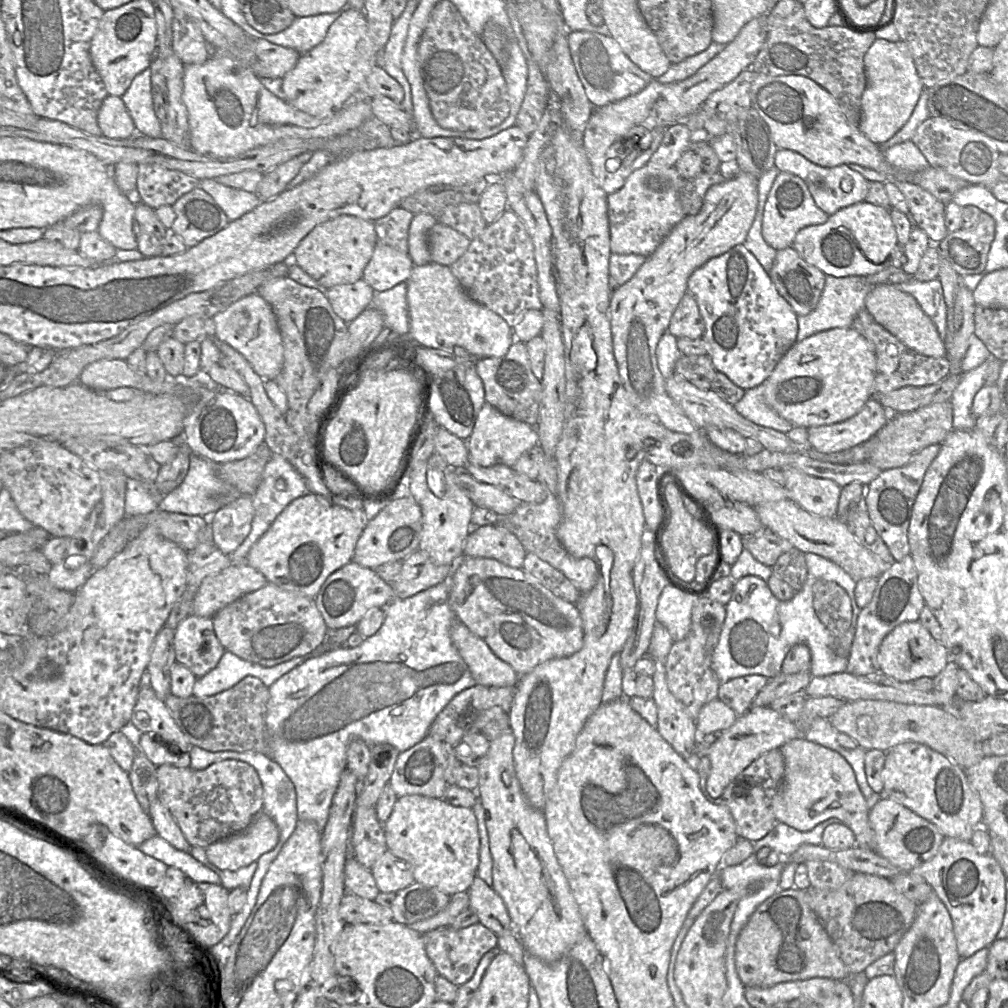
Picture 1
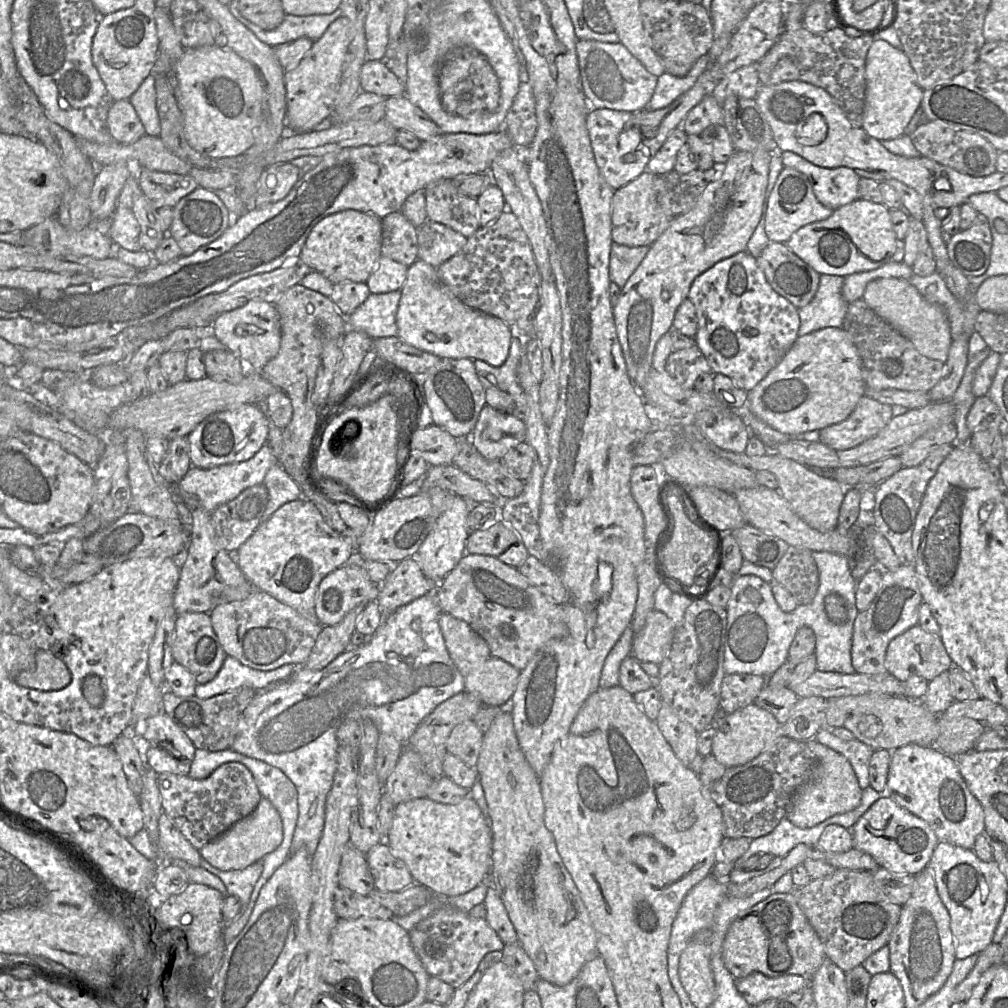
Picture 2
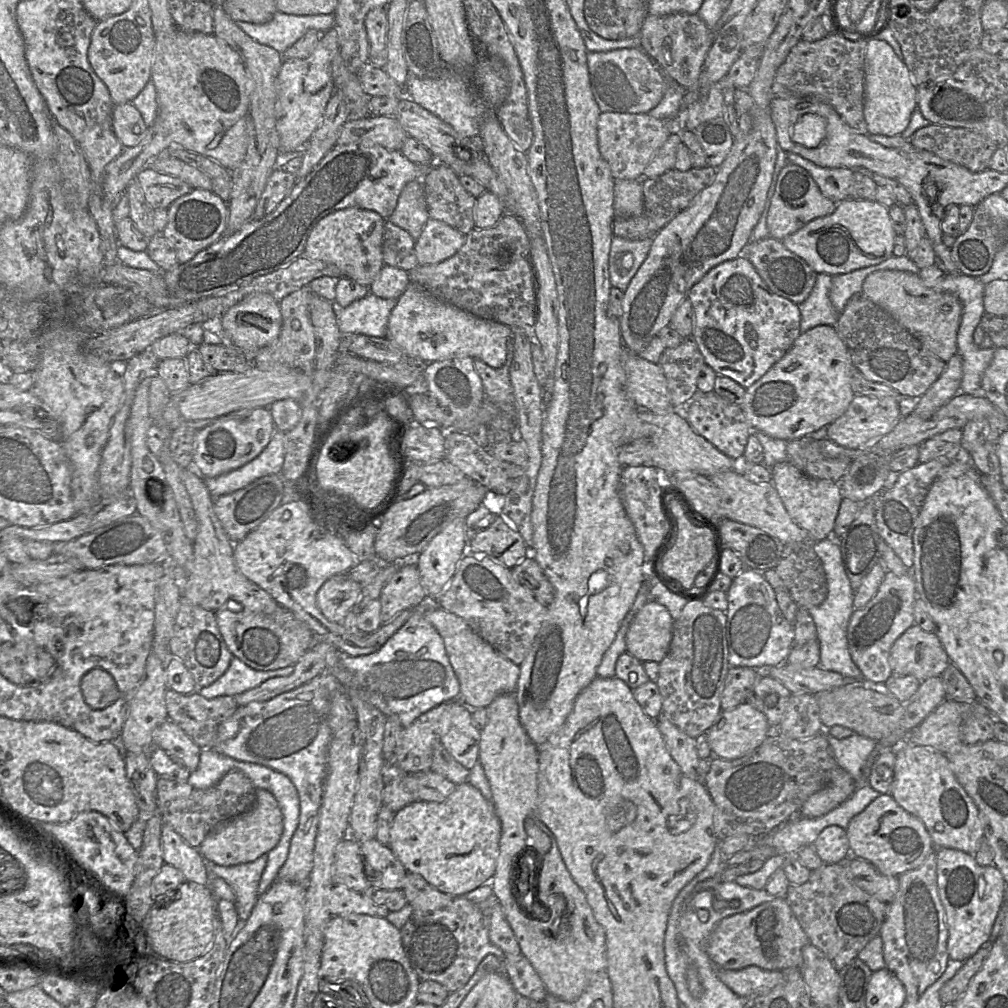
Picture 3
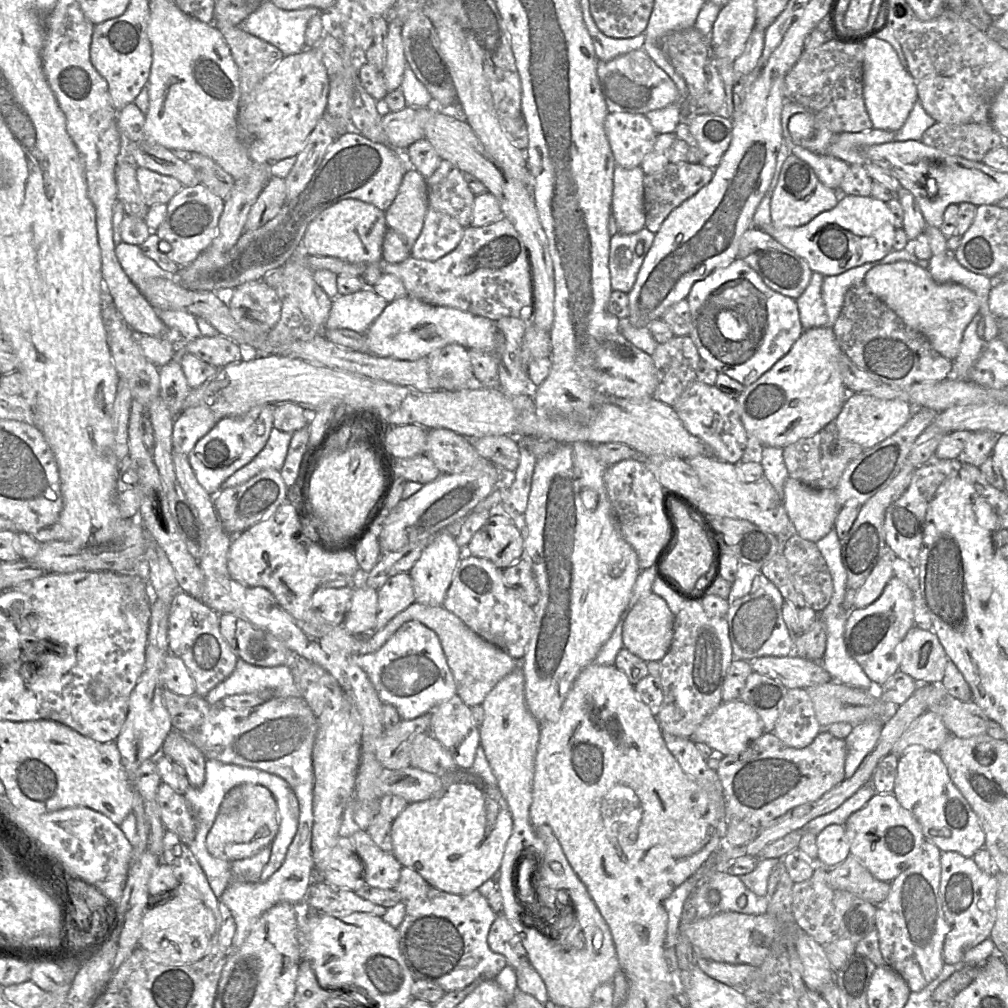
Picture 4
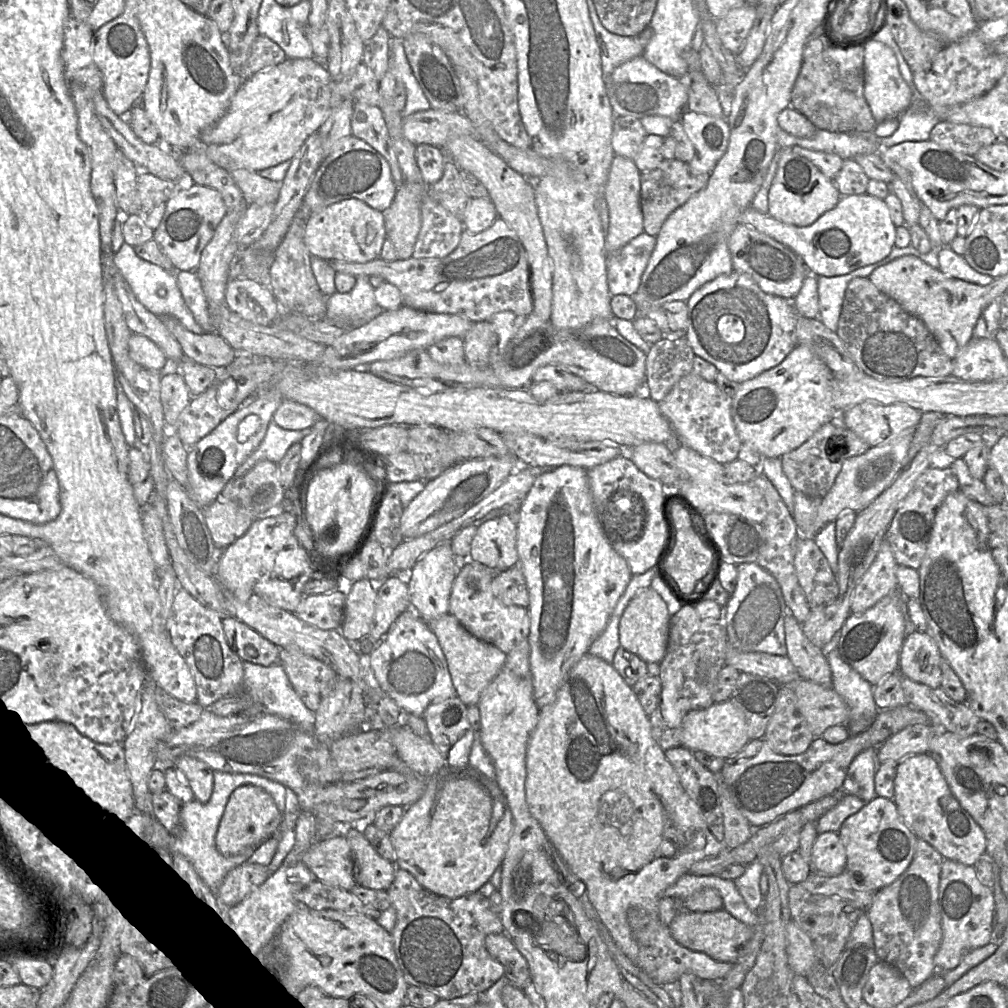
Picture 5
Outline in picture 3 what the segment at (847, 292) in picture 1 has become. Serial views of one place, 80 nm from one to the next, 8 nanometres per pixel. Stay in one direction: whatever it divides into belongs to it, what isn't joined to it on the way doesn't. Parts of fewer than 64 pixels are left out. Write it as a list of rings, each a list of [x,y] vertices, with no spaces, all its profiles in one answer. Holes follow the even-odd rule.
[[[817,274],[815,285],[808,298],[799,304],[800,331],[804,333],[816,326],[835,326],[839,317],[830,300],[832,276]]]

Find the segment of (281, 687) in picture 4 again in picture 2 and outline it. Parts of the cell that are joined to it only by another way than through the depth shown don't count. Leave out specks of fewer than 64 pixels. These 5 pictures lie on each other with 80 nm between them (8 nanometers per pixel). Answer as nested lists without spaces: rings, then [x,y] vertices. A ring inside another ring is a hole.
[[[227,655],[214,679],[205,684],[197,684],[195,694],[201,699],[210,698],[241,686],[263,690],[270,685],[287,679],[297,666],[286,664],[277,669],[262,671],[242,664],[238,659]]]

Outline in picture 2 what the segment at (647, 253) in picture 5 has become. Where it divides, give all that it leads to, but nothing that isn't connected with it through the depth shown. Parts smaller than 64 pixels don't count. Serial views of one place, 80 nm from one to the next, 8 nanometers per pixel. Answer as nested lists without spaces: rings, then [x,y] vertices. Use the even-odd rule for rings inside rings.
[[[613,242],[609,262],[610,281],[623,288],[646,257],[648,250],[649,246],[629,247]]]

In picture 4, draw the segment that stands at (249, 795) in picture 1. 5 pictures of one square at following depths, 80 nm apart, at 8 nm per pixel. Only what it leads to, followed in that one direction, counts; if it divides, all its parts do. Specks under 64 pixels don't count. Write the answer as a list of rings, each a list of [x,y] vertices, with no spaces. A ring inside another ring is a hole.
[[[161,782],[156,801],[165,829],[175,833],[184,844],[189,845],[195,838],[196,823],[194,813],[184,795]]]

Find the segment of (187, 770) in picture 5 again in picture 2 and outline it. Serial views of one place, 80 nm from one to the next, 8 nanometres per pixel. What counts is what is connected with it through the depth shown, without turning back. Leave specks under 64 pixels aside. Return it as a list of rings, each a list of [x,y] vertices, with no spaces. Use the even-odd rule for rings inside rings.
[[[164,712],[145,721],[145,742],[166,747],[166,752],[176,759],[192,761],[196,747],[186,733]]]

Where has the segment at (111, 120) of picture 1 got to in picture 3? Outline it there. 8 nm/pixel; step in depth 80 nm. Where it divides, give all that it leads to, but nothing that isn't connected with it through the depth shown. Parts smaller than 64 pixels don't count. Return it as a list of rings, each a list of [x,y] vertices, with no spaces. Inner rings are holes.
[[[131,103],[114,105],[113,131],[124,148],[137,145],[146,133],[147,126],[137,108]]]

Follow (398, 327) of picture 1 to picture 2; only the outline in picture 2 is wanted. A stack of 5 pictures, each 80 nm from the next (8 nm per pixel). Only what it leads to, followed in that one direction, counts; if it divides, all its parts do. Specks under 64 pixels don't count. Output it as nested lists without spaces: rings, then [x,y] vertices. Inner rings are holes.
[[[401,290],[369,297],[346,317],[349,329],[366,333],[372,339],[398,335],[396,313]]]

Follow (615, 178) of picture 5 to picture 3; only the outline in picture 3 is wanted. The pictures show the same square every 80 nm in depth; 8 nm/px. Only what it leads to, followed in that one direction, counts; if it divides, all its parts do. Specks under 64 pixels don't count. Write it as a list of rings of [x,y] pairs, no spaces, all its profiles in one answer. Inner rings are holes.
[[[641,179],[615,180],[615,216],[632,218],[644,213],[643,184]]]

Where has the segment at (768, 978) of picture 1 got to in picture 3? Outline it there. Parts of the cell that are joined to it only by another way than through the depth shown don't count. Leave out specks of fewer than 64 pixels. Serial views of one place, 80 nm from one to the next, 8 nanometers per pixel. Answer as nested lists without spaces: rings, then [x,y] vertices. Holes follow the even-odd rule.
[[[772,897],[749,911],[718,922],[707,940],[706,952],[718,968],[740,970],[756,966],[764,970],[782,971],[787,968],[801,968],[802,950],[808,943],[808,937],[785,897]]]

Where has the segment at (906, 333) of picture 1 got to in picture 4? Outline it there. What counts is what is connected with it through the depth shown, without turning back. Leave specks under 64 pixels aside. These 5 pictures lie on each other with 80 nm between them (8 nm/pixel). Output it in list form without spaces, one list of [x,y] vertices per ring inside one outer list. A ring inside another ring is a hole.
[[[904,260],[872,268],[865,275],[864,284],[906,325],[921,332],[937,352],[951,361],[959,352],[966,326],[980,309],[978,297],[969,288],[956,283],[937,283],[927,269]]]

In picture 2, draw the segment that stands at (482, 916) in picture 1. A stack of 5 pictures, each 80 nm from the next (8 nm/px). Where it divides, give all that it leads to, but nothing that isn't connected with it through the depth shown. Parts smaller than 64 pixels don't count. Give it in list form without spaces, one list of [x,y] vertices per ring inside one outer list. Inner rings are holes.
[[[489,885],[483,902],[487,909],[485,920],[497,933],[504,944],[516,944],[518,936],[508,912],[496,889]]]

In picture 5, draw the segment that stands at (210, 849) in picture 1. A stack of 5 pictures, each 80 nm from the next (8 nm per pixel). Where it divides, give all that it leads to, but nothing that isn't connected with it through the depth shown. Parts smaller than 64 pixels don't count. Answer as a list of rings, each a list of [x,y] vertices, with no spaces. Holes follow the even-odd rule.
[[[254,785],[236,788],[231,793],[219,822],[215,836],[217,850],[225,856],[232,856],[257,847],[271,836],[278,835],[282,815],[274,799],[264,789]]]

